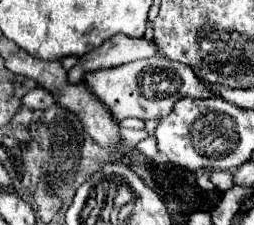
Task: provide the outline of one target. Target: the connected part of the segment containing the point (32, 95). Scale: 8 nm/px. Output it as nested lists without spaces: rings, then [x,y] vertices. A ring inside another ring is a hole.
[[[37,86],[37,88],[31,90],[29,94],[25,94],[23,104],[29,106],[29,108],[49,108],[49,106],[55,104],[55,96],[53,96],[49,90]]]

